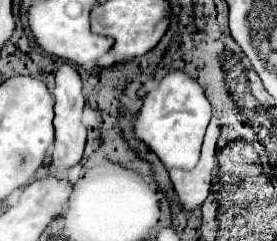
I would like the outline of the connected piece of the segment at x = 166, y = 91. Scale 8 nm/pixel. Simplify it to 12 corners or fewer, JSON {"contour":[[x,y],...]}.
{"contour":[[168,72],[136,116],[166,170],[192,170],[210,122],[204,88]]}

